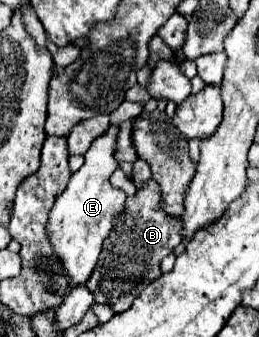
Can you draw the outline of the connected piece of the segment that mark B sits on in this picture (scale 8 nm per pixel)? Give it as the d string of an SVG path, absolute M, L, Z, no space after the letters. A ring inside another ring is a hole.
M147 180L137 188L135 196L127 196L125 210L113 220L113 228L103 242L99 262L85 282L97 304L107 304L113 312L127 310L139 294L139 278L155 280L161 276L159 262L181 244L181 222L169 216L159 206L159 186L155 180Z

